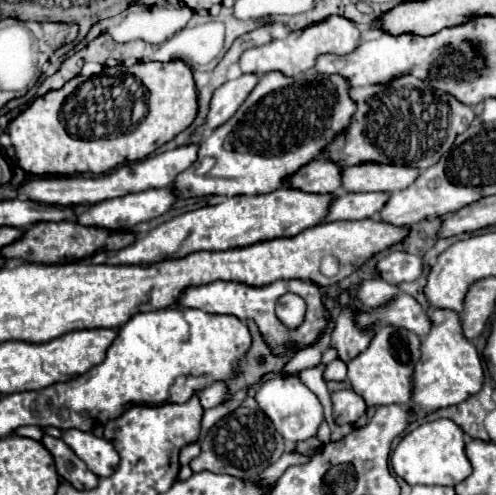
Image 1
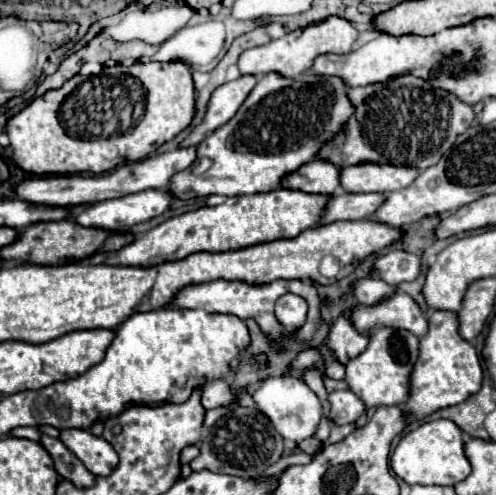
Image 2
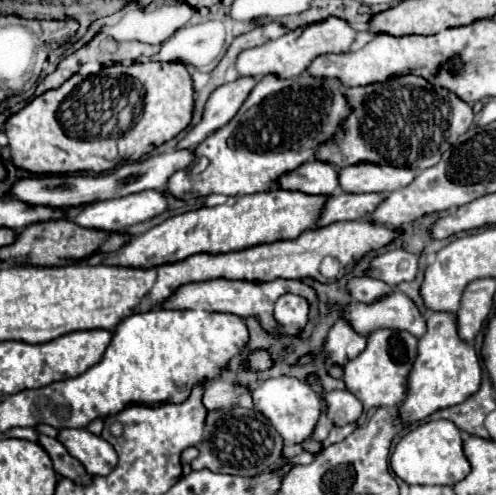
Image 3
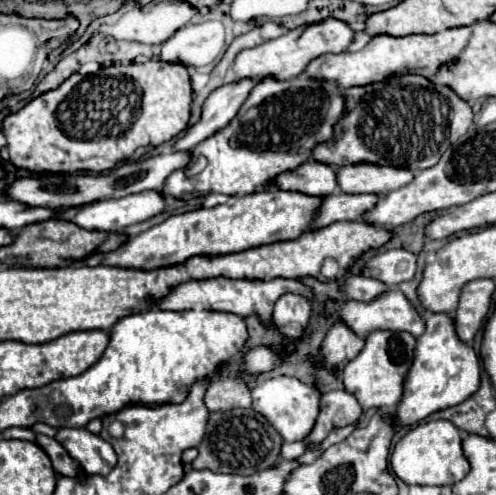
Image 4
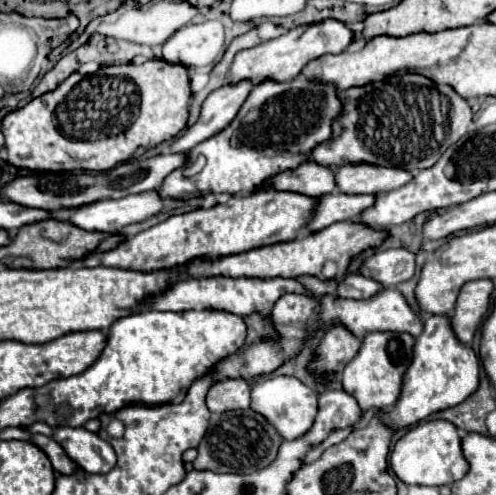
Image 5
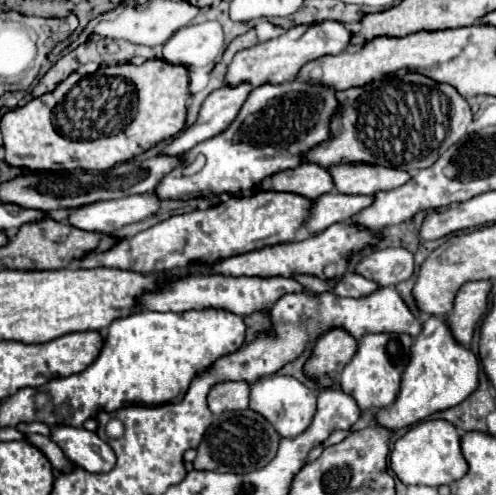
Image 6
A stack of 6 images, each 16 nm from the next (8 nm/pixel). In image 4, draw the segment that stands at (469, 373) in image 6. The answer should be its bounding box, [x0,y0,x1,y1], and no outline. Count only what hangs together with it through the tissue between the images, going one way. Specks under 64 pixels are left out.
[390,311,480,426]

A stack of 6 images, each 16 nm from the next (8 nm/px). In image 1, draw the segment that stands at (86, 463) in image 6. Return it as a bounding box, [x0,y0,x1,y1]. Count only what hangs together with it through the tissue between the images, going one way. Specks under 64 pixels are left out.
[62,430,120,476]

